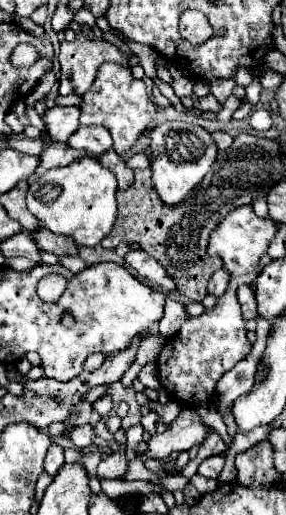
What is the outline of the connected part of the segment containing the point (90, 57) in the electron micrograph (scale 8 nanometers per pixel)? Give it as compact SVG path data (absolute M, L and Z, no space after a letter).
M83 33L75 35L75 41L63 41L59 51L61 63L61 95L83 95L95 79L97 67L105 61L129 67L129 57L113 43L105 39L87 39Z

